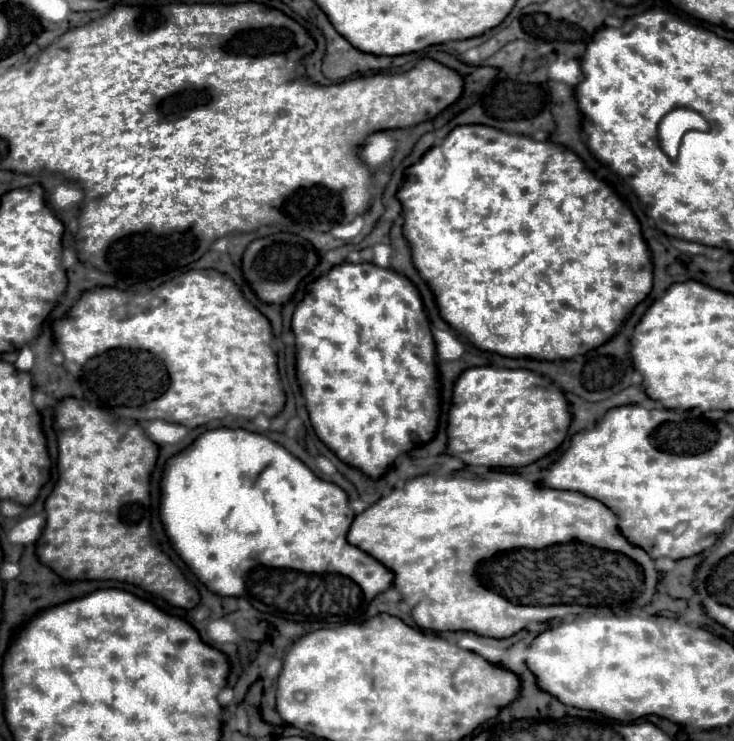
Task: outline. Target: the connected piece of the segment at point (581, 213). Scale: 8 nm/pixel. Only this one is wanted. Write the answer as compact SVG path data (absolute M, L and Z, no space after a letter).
M457 126L439 146L433 146L415 166L407 168L407 180L403 182L397 198L403 204L403 236L407 238L413 264L423 280L435 292L443 320L477 348L495 352L509 358L535 358L535 360L569 360L579 354L587 354L593 348L609 342L631 310L643 302L653 288L653 258L643 240L641 224L631 208L617 196L615 188L599 178L583 164L583 160L553 142L537 142L523 134L507 134L491 126Z

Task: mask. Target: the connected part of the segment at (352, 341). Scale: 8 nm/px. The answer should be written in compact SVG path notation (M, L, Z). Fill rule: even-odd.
M367 262L339 264L327 276L319 278L307 286L305 298L295 308L295 314L293 314L293 334L295 334L295 344L297 344L297 378L299 378L303 396L307 400L311 424L313 424L317 436L321 438L321 442L325 446L329 446L345 464L359 468L373 480L379 480L395 464L399 454L407 454L415 446L415 442L427 444L435 438L439 414L441 414L441 400L439 400L441 386L439 386L439 372L437 372L437 364L435 364L435 340L431 334L429 318L427 318L423 300L419 296L419 290L413 286L413 282L409 278L405 278L403 274L399 274L395 270L379 268L379 266L367 264Z

